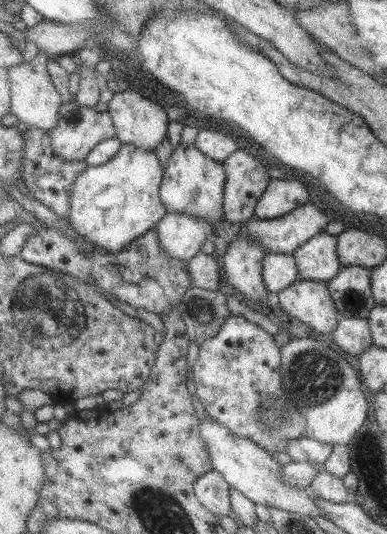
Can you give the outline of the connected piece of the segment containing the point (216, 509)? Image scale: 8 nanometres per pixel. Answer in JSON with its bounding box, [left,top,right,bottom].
[193,470,232,515]

